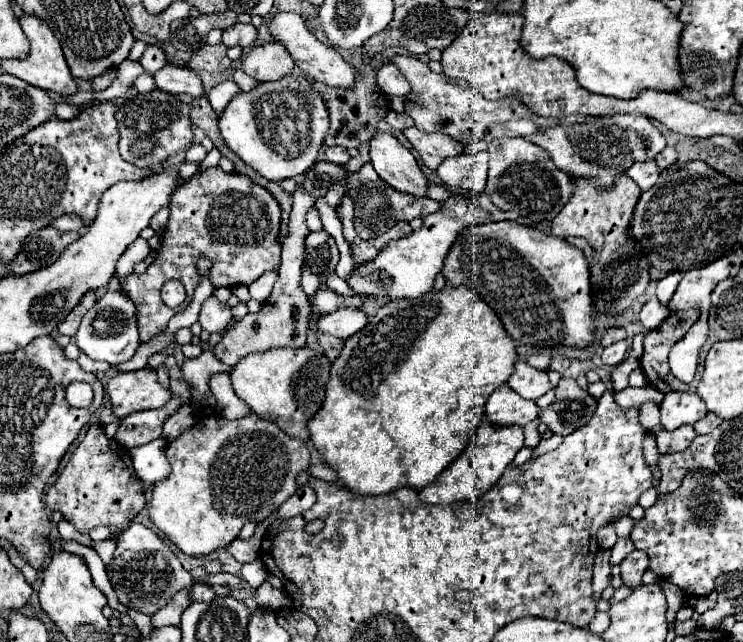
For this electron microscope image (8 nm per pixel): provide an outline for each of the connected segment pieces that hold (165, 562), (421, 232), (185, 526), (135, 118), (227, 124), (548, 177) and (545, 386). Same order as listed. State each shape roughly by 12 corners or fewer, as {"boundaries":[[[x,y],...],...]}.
{"boundaries":[[[148,527],[118,535],[106,573],[120,603],[154,615],[194,585]],[[454,195],[346,279],[358,297],[420,297],[456,235],[490,215]],[[250,413],[168,443],[150,521],[188,557],[296,493],[304,441]],[[156,89],[116,111],[120,155],[160,167],[192,145],[190,105]],[[302,73],[238,93],[228,147],[268,181],[304,175],[328,131]],[[522,137],[488,143],[488,193],[502,211],[552,221],[574,193]],[[522,359],[508,385],[536,401],[552,389],[546,371]]]}

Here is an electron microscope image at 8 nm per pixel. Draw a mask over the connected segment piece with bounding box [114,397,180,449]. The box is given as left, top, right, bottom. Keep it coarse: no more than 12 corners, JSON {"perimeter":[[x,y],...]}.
{"perimeter":[[172,397],[160,411],[128,415],[114,439],[128,449],[162,435],[164,421],[178,407]]}

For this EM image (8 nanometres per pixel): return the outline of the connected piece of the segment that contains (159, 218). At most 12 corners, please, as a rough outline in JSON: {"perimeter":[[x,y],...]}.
{"perimeter":[[168,209],[152,217],[150,227],[160,235],[168,221]]}

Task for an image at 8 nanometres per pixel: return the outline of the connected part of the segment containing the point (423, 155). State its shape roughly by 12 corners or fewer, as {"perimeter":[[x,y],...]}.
{"perimeter":[[410,127],[404,137],[432,171],[444,159],[464,153],[442,133]]}

